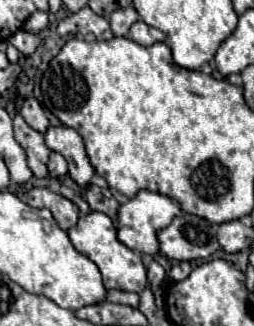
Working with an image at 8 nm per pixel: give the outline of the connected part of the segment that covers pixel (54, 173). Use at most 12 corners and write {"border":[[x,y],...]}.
{"border":[[52,152],[50,178],[62,178],[68,172],[64,156]]}

